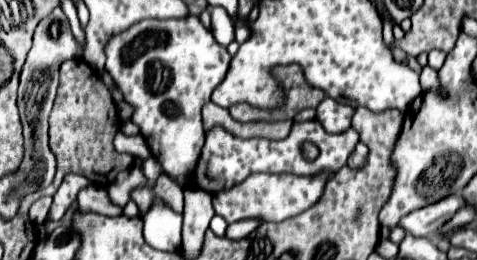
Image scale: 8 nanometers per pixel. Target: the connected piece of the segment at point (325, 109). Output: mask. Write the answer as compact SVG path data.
M326 98L320 102L316 108L316 120L322 124L323 128L331 134L341 133L351 127L352 114L354 108L346 104L338 104L332 98Z

